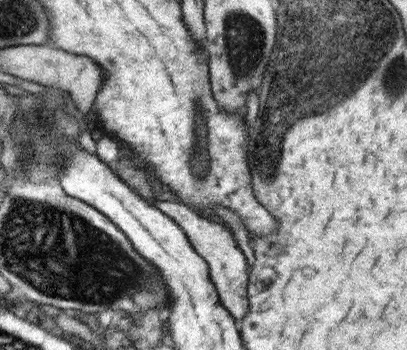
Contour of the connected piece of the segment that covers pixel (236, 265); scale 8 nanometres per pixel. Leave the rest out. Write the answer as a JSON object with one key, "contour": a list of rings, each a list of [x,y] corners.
{"contour":[[[160,201],[154,203],[165,215],[171,216],[185,232],[185,236],[192,242],[192,246],[208,262],[209,275],[219,292],[220,299],[231,312],[236,321],[240,321],[249,311],[247,262],[243,251],[237,245],[231,228],[226,224],[219,224],[203,218],[185,204],[174,201]]]}

